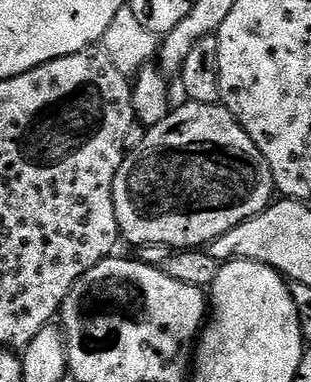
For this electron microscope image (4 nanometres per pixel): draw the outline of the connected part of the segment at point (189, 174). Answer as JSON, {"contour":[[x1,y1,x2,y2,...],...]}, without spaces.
{"contour":[[186,100,184,104,178,109,176,106,158,125,144,130,145,138,132,146,119,167,119,175,115,175,117,228,120,236,134,247,163,245,180,251,208,246,219,235,231,231,231,227,239,227,239,223,264,211,274,200,271,167,267,167,267,159,263,159,259,147,255,147,251,135,243,131,235,115,220,103,208,105]]}

